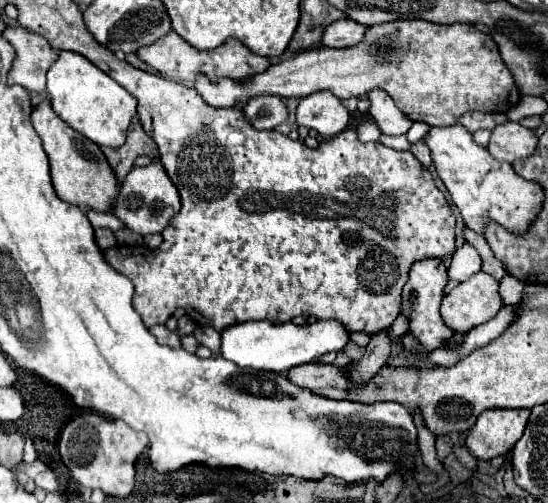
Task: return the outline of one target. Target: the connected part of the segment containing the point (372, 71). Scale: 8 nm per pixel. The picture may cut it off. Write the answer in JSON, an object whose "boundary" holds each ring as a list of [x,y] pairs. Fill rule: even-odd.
{"boundary":[[[392,20],[384,24],[374,24],[366,28],[364,38],[356,46],[348,48],[326,48],[316,46],[312,50],[302,50],[288,60],[272,64],[264,74],[250,78],[248,82],[230,82],[222,78],[218,84],[210,84],[206,76],[200,76],[194,84],[196,92],[210,104],[220,108],[240,106],[250,98],[272,94],[280,98],[304,98],[312,92],[332,92],[336,98],[362,98],[374,88],[386,90],[396,106],[414,122],[426,122],[428,126],[450,126],[456,120],[472,110],[482,112],[500,112],[514,108],[520,100],[518,90],[514,88],[514,78],[510,70],[500,60],[494,40],[476,30],[474,24],[432,24],[426,20]]]}

